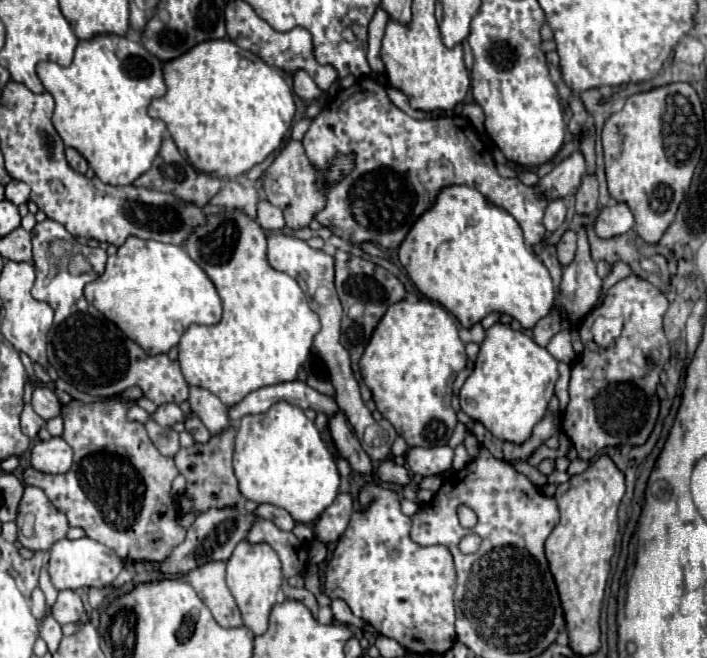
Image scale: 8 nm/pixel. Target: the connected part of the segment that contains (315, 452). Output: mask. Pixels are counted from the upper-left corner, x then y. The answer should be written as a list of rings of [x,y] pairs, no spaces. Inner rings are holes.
[[[279,402],[269,412],[263,414],[253,414],[241,418],[237,426],[237,436],[235,436],[235,458],[233,458],[233,468],[235,476],[239,480],[239,490],[247,500],[253,502],[267,502],[277,508],[287,510],[295,522],[309,524],[313,522],[339,494],[339,472],[337,464],[333,462],[333,456],[329,454],[319,430],[315,424],[303,414],[299,406]]]

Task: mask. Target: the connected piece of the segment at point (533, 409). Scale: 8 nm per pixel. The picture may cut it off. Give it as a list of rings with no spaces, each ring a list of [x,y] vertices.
[[[493,324],[489,330],[485,330],[485,340],[479,346],[479,354],[475,360],[475,368],[461,386],[459,400],[461,410],[475,422],[481,422],[493,436],[523,444],[529,436],[533,426],[547,414],[547,404],[553,396],[553,388],[557,382],[557,360],[547,352],[547,348],[539,346],[533,338],[529,338],[521,330],[513,330],[509,324]]]

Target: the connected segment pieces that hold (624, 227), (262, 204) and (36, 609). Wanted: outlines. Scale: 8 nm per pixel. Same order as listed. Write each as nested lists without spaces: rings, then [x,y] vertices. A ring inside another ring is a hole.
[[[613,202],[611,206],[605,206],[599,212],[595,230],[601,238],[609,238],[609,236],[619,236],[619,234],[629,232],[633,224],[635,220],[629,206],[625,202]]]
[[[267,200],[257,202],[257,220],[265,230],[281,230],[285,226],[283,222],[283,212],[281,208],[273,206]]]
[[[35,588],[33,590],[33,596],[31,596],[31,612],[35,618],[43,618],[47,610],[47,604],[45,604],[45,596],[41,592],[41,588]]]

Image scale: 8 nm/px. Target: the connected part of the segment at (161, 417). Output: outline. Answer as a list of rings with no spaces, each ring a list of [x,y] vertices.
[[[161,404],[157,408],[157,412],[153,414],[153,420],[161,426],[173,426],[175,422],[185,422],[187,416],[183,414],[183,410],[177,404]]]

